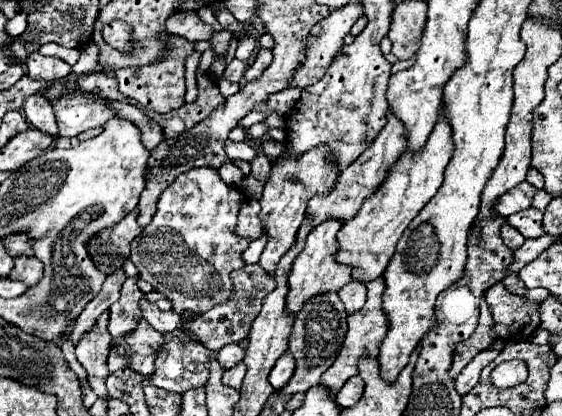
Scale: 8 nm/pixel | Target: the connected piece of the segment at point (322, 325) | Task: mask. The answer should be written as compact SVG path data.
M319 294L317 298L311 298L309 302L305 302L301 314L295 318L293 332L289 338L289 352L293 354L297 368L289 384L279 392L297 394L317 386L321 374L333 364L333 358L337 358L343 346L345 334L347 334L347 312L337 294Z

